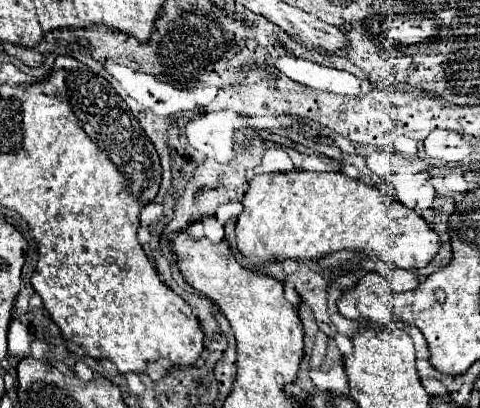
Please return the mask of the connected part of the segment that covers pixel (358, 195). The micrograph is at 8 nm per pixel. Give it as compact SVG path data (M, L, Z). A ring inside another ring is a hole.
M294 171L294 173L256 175L250 181L250 189L242 199L242 205L244 213L238 217L236 223L236 245L244 255L244 259L252 265L266 267L268 263L278 263L286 259L316 261L334 251L356 249L356 251L374 251L382 261L388 261L406 271L416 271L426 267L440 249L438 235L420 215L416 215L412 209L406 209L398 199L382 193L380 189L350 179L340 171L328 171L328 173Z

